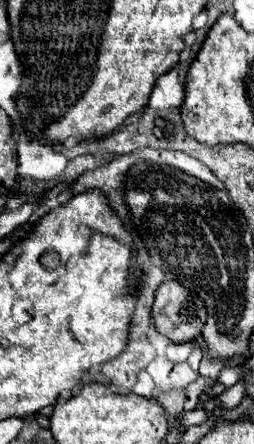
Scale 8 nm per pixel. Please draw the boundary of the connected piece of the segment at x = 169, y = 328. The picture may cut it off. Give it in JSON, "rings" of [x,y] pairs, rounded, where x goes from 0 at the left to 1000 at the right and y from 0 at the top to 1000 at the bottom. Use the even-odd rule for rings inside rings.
{"rings":[[[697,631],[642,635],[610,658],[594,725],[618,748],[657,757],[681,775],[768,766],[815,721],[799,676],[744,658]]]}

